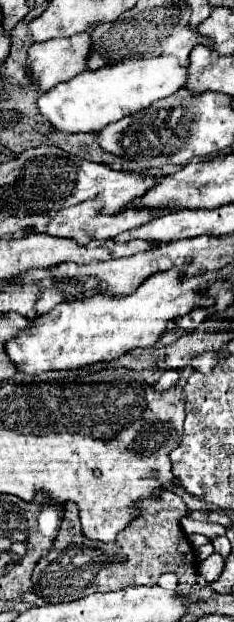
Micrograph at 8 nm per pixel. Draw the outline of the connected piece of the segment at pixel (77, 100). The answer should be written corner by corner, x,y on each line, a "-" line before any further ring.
175,57
123,61
121,65
109,65
97,71
83,71
71,81
59,83
39,97
37,121
65,133
97,133
105,125
147,109
151,103
173,95
185,85
185,77
187,69
177,65

